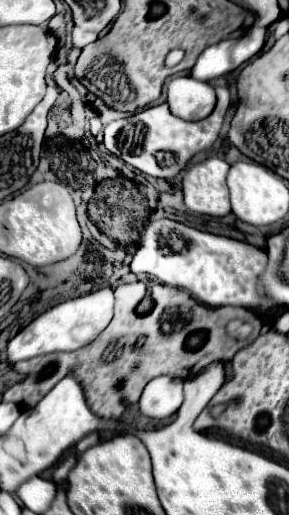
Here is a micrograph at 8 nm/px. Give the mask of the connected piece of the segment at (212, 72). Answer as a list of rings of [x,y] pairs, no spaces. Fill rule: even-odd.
[[[252,26],[237,39],[226,39],[206,47],[190,69],[190,77],[198,81],[210,81],[224,73],[238,69],[242,63],[250,61],[267,39],[267,28]]]

